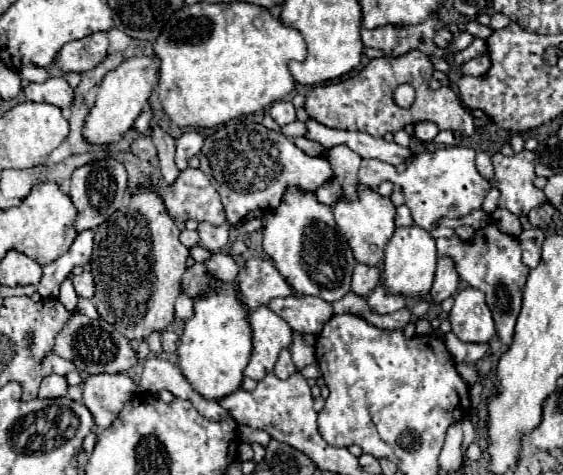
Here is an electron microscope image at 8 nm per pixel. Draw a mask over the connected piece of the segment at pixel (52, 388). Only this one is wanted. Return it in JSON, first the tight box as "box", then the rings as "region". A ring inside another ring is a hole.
{"box":[39,375,67,399],"region":[[[49,375],[41,381],[39,387],[39,399],[55,399],[63,397],[67,393],[67,381],[61,375]]]}

